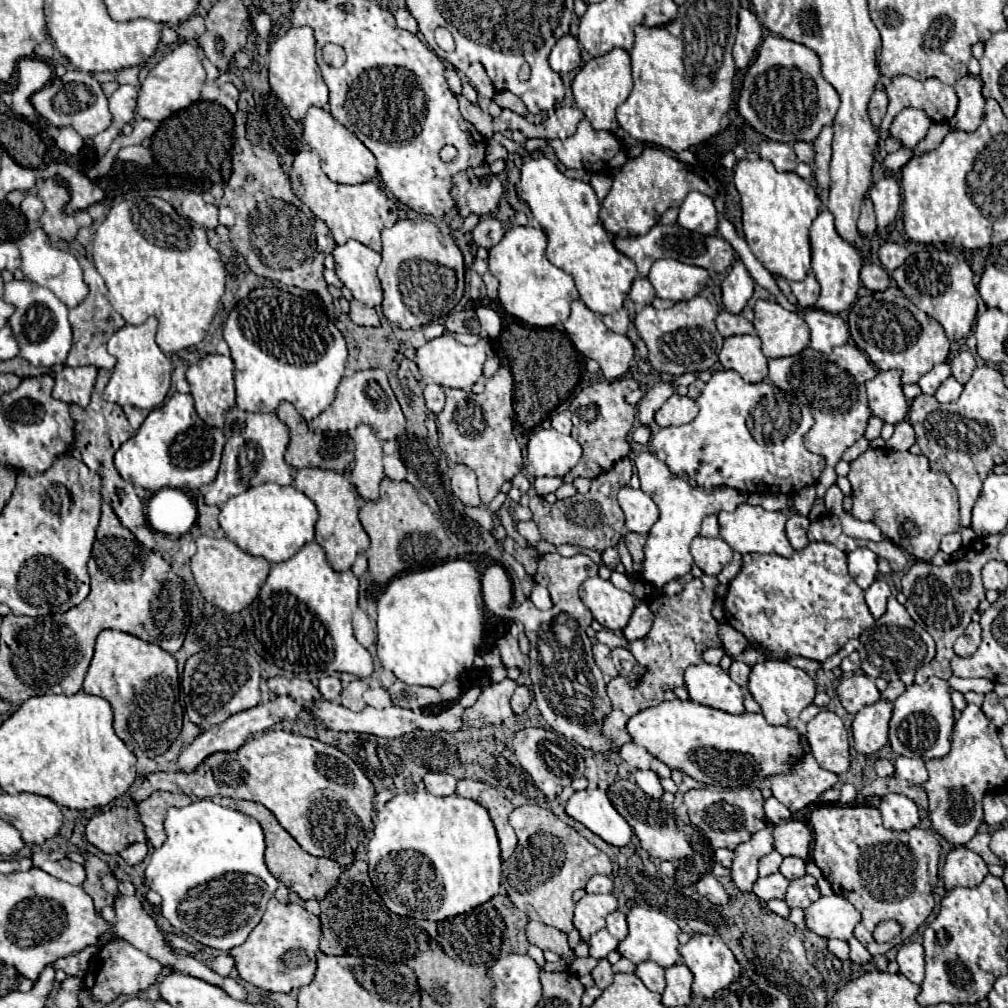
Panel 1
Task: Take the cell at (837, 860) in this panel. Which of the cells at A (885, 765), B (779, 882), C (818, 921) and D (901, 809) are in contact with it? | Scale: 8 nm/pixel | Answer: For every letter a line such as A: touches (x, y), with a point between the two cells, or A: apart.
A: apart
B: apart
C: touches (854, 908)
D: touches (891, 828)

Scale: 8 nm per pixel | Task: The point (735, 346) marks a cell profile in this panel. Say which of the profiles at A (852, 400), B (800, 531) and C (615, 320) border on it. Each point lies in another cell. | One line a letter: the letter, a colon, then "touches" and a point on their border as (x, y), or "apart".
A: touches (767, 368)
B: apart
C: apart

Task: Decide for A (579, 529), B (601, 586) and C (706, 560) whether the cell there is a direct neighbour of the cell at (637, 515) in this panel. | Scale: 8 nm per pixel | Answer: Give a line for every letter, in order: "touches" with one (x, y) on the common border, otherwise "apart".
A: touches (621, 508)
B: apart
C: apart

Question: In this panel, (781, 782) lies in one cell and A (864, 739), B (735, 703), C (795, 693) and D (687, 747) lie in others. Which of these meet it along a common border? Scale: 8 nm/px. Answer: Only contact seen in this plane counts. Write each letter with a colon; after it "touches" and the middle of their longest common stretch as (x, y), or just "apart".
A: apart
B: apart
C: apart
D: touches (792, 768)

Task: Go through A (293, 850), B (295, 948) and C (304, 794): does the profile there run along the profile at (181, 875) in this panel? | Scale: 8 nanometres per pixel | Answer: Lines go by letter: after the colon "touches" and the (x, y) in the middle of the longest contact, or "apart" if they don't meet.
A: touches (264, 841)
B: touches (253, 928)
C: touches (204, 797)

